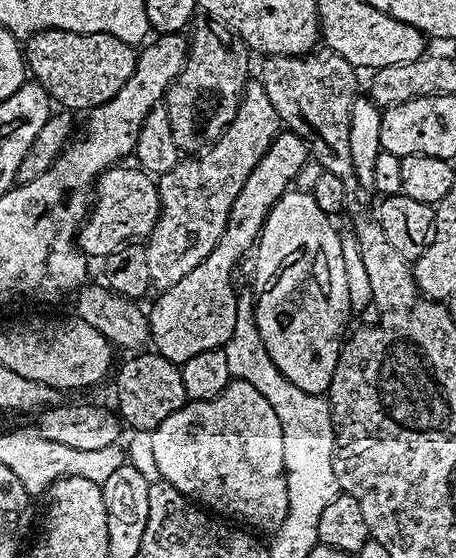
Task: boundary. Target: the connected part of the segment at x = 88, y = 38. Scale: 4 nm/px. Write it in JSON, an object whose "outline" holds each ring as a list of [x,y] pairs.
{"outline":[[[62,29],[34,32],[25,43],[25,63],[56,104],[68,112],[90,112],[112,99],[133,77],[137,51],[109,33],[77,33]]]}

